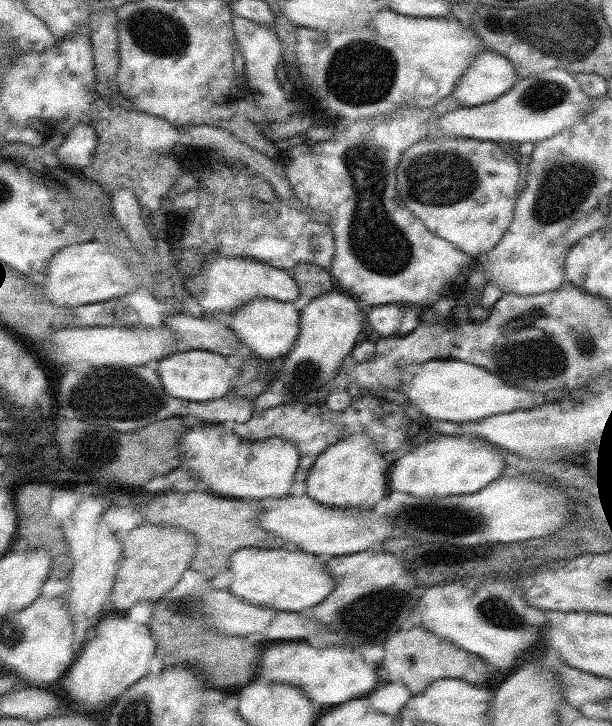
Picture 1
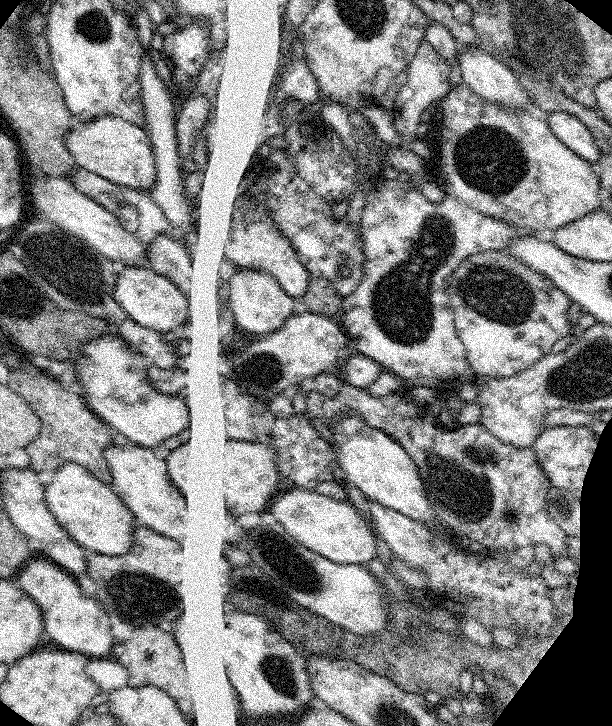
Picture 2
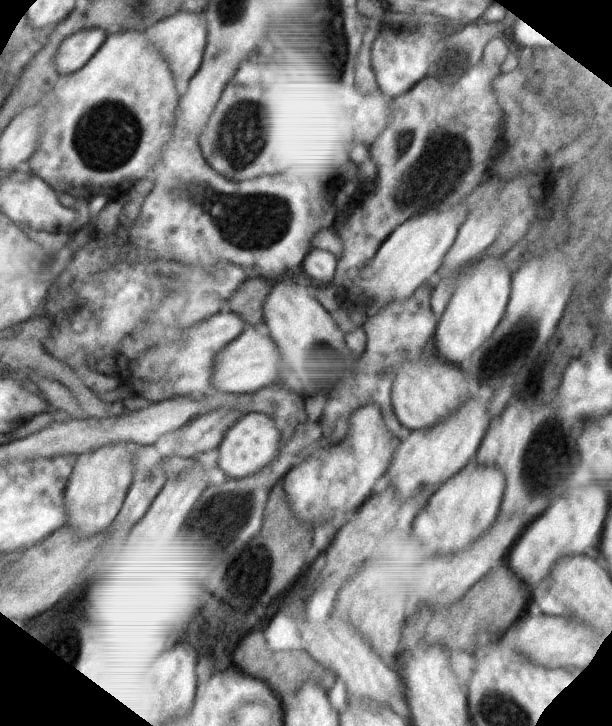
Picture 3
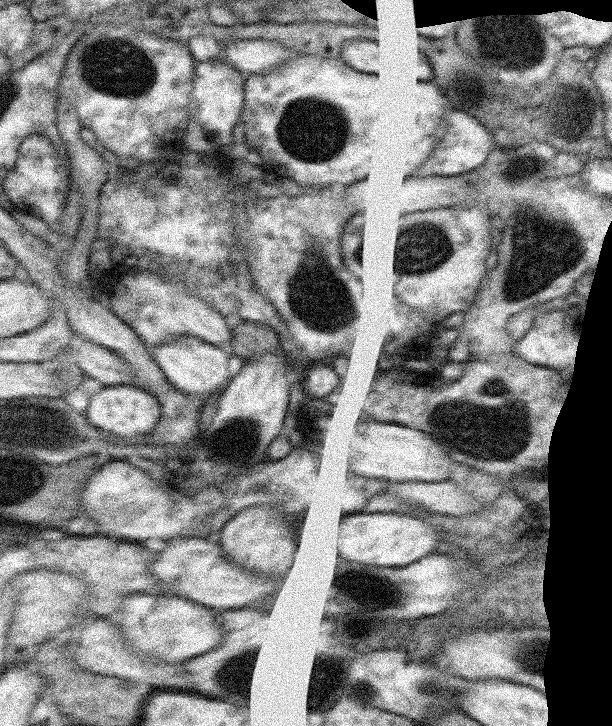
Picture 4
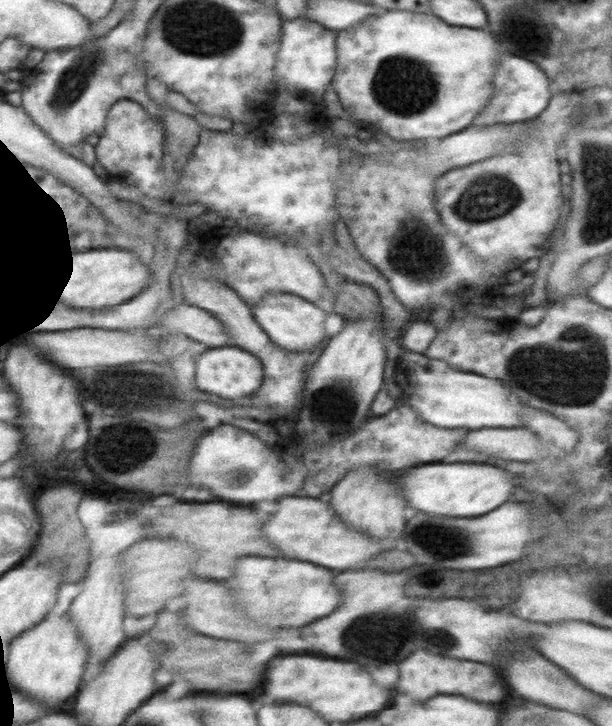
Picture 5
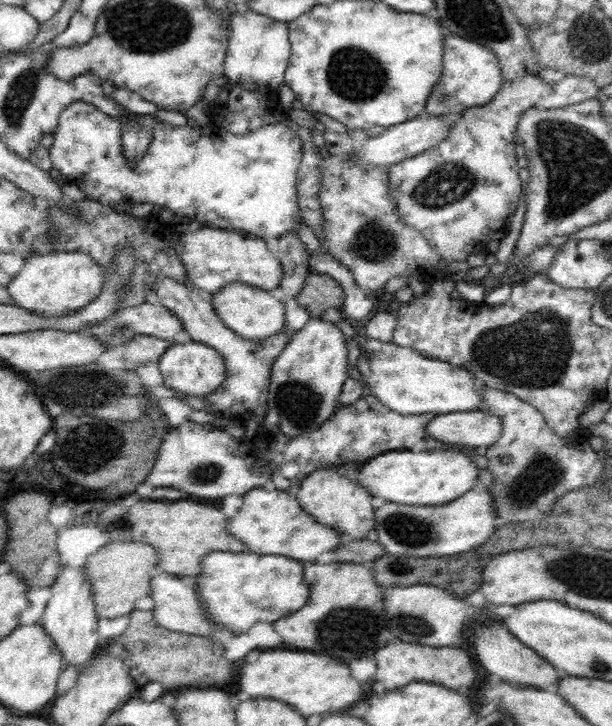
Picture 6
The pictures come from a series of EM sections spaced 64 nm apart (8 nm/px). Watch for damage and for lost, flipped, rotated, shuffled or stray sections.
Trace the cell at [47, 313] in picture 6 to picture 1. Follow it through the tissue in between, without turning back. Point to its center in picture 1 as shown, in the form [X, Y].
[81, 275]

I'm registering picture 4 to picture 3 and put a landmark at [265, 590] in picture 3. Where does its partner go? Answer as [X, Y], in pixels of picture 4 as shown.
[6, 504]

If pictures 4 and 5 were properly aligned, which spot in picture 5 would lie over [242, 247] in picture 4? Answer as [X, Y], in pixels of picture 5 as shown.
[339, 205]

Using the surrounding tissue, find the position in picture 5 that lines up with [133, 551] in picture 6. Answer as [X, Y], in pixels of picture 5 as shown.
[161, 552]

